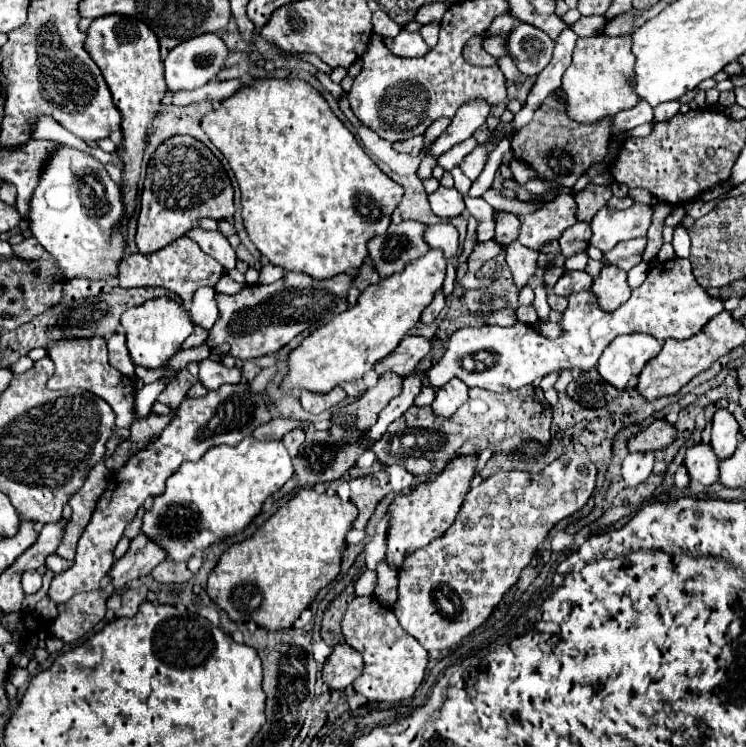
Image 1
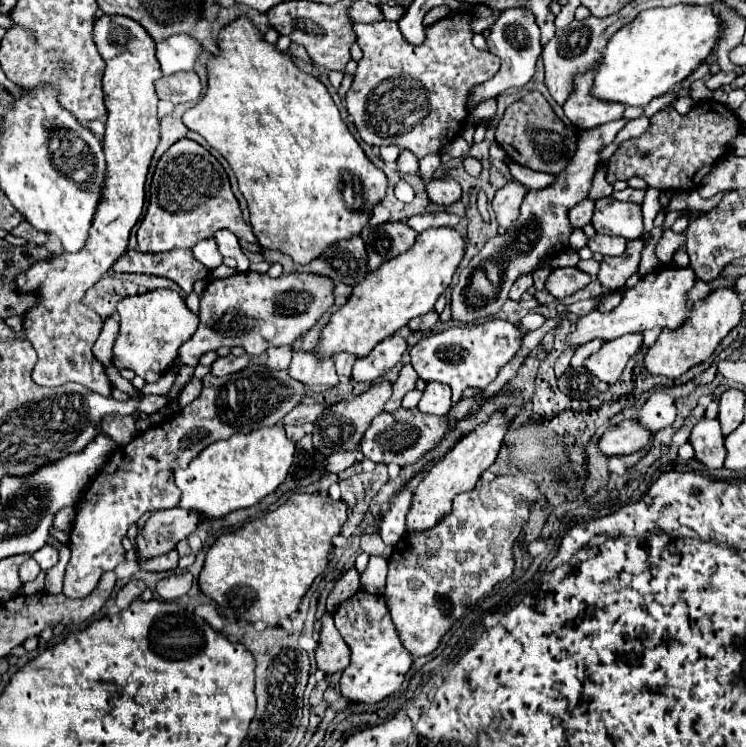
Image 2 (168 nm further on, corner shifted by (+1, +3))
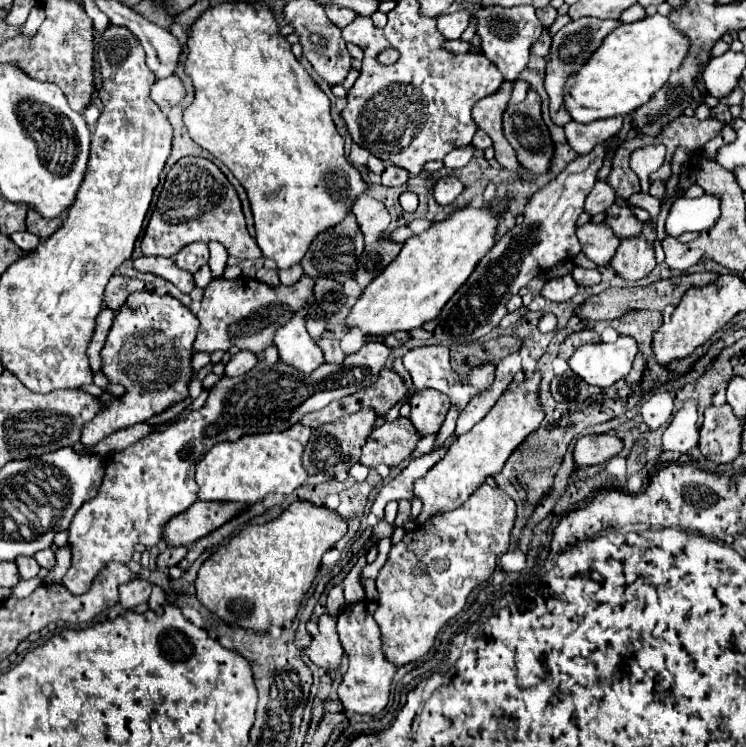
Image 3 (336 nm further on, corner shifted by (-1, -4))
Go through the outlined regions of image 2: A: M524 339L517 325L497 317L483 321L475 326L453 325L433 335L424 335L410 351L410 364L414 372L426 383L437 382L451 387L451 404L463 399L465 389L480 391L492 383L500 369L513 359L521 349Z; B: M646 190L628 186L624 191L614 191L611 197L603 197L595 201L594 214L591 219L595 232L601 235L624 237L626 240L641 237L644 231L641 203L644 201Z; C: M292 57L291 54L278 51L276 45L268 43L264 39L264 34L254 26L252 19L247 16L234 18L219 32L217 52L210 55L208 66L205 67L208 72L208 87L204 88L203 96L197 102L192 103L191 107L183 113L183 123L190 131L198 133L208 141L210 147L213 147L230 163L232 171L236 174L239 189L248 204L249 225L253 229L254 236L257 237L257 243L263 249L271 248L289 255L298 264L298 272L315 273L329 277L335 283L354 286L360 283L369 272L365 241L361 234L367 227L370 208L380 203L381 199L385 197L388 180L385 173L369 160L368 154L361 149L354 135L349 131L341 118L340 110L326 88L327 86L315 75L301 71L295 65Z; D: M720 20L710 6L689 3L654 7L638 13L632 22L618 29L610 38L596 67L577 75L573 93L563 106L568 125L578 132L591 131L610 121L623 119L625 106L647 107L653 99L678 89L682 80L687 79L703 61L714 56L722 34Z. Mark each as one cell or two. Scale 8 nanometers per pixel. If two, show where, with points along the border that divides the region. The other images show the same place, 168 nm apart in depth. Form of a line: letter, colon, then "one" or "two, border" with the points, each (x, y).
A: one
B: two, border (612, 196), (626, 201), (640, 204)
C: two, border (360, 236), (354, 235), (335, 240), (309, 263), (298, 264)
D: two, border (594, 69), (589, 93), (600, 100), (608, 100), (625, 105)

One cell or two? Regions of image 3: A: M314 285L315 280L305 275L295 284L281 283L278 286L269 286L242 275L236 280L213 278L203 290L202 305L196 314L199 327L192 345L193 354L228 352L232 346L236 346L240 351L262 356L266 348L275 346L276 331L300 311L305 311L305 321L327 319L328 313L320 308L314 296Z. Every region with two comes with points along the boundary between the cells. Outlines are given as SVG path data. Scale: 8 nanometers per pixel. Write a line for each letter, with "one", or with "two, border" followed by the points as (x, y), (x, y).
A: one

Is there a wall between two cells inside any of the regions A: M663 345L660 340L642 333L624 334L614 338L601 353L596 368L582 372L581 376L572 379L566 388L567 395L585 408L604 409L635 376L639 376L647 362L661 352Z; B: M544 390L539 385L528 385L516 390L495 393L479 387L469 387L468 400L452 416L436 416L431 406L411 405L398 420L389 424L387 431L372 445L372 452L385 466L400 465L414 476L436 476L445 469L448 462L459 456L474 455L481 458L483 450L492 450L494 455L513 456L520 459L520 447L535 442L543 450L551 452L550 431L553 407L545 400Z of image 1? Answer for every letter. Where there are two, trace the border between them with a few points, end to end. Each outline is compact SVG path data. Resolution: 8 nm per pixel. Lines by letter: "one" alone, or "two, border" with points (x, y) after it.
A: two, border (596, 368), (597, 372), (619, 391)
B: one

